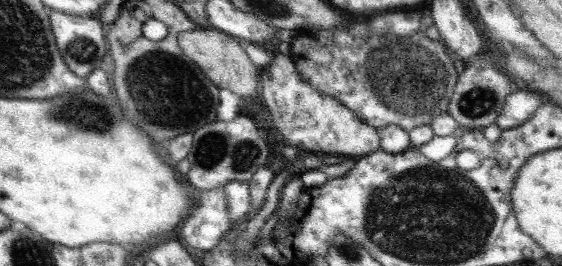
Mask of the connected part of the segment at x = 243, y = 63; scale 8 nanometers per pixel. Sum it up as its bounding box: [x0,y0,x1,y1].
[176,27,260,99]

